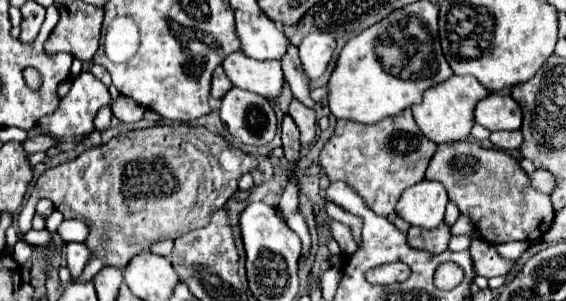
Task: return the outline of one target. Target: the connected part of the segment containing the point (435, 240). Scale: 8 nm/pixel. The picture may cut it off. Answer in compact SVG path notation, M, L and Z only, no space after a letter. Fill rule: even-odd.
M445 223L433 231L421 231L421 227L411 227L407 231L407 243L415 249L423 249L429 253L443 253L449 245L451 233Z

